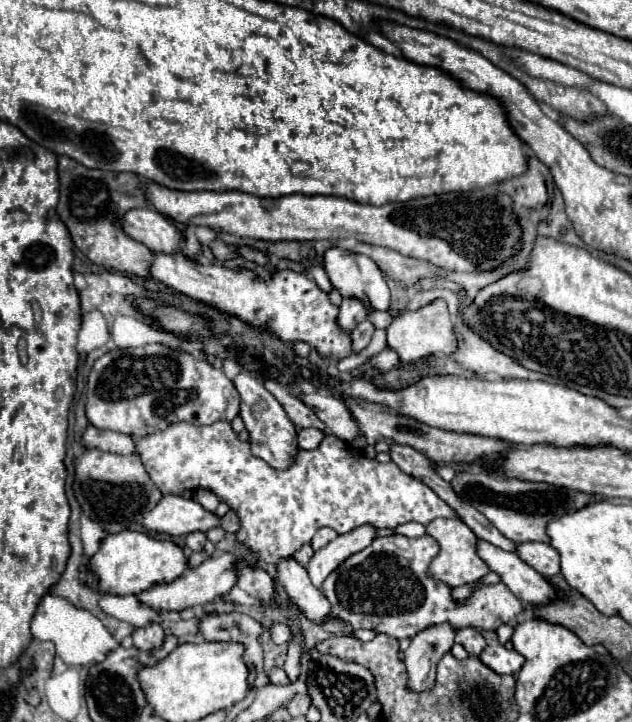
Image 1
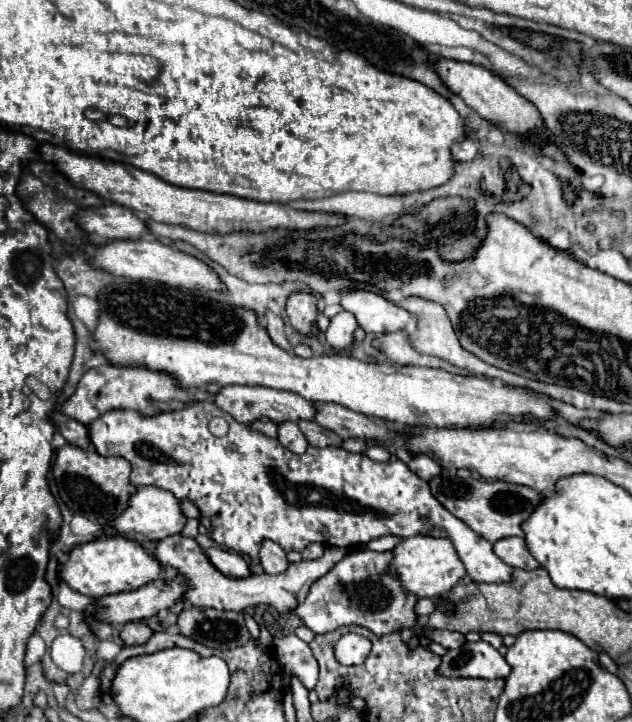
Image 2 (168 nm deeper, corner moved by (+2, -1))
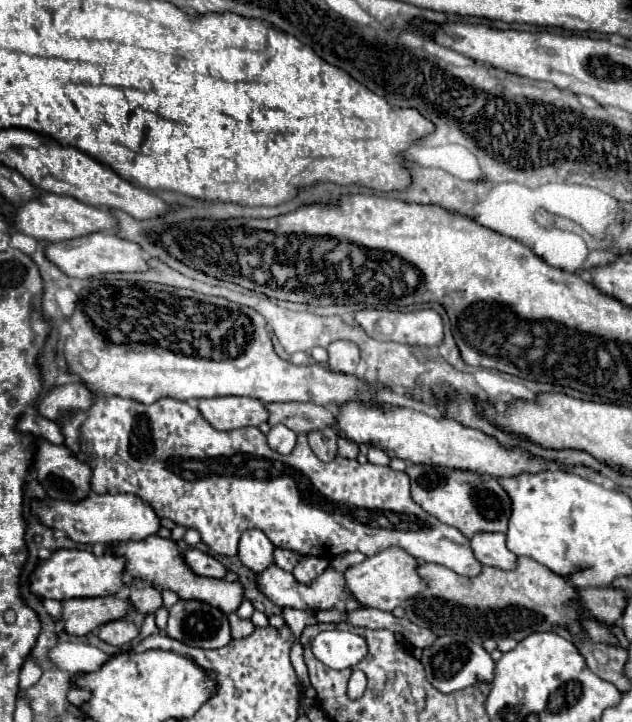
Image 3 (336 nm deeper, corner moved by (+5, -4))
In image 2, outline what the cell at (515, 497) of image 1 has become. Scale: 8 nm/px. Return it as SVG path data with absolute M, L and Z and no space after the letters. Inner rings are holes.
M439 474L431 482L433 496L457 518L461 518L471 530L481 534L489 542L497 542L507 536L525 536L521 524L533 514L533 508L545 500L545 496L529 486L509 484L509 482L485 482L475 478L459 478L455 474Z

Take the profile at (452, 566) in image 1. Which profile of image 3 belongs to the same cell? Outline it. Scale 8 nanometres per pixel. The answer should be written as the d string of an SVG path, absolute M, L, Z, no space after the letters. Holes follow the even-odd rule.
M390 547L378 555L366 557L366 561L360 565L348 567L342 573L344 587L346 587L348 595L352 599L356 599L360 605L372 607L372 609L382 609L382 611L392 611L394 607L402 605L406 599L410 599L416 593L420 593L422 589L426 589L426 583L416 573L416 565L418 565L418 561L412 555L408 555L406 551L402 551L398 547Z

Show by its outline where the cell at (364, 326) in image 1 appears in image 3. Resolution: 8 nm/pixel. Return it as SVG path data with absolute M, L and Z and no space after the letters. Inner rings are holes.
M362 309L354 313L358 325L378 341L396 341L406 345L440 345L444 339L442 317L434 309L420 311L382 311Z

